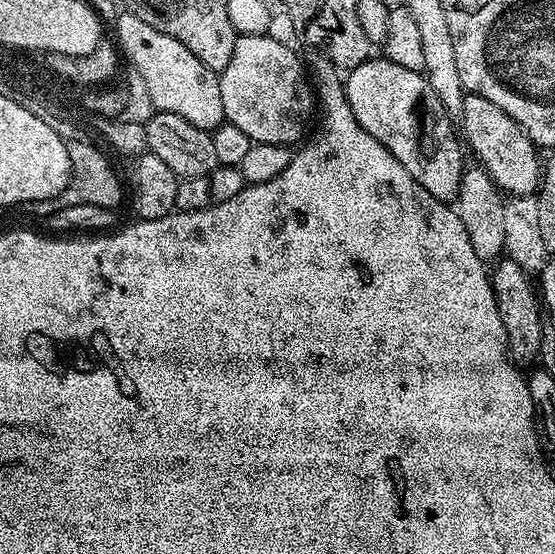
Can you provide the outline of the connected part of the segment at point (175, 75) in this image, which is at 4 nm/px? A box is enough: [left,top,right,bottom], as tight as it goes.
[136,22,225,133]

